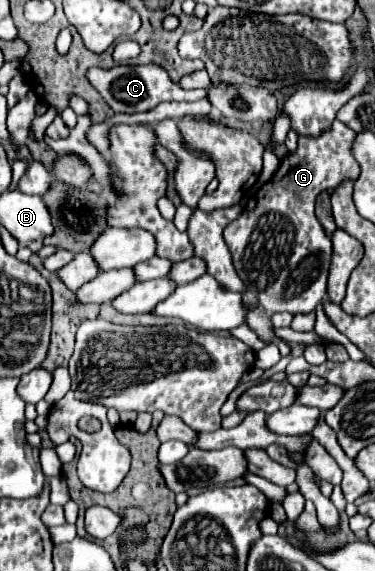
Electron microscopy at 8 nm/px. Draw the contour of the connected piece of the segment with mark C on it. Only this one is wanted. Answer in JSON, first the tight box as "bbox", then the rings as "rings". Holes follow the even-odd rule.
{"bbox":[88,63,206,113],"rings":[[[154,63],[148,65],[118,65],[112,69],[90,69],[88,71],[90,83],[98,89],[98,93],[104,97],[104,101],[116,111],[116,113],[140,113],[150,111],[162,101],[197,101],[206,97],[206,89],[184,90],[174,83],[168,73]],[[158,101],[158,103],[156,103]]]}

